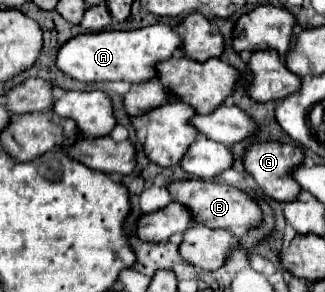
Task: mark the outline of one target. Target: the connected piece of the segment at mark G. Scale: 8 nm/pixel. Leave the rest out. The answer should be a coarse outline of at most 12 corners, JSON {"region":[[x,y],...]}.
{"region":[[256,142],[244,170],[278,202],[296,200],[300,146]]}

